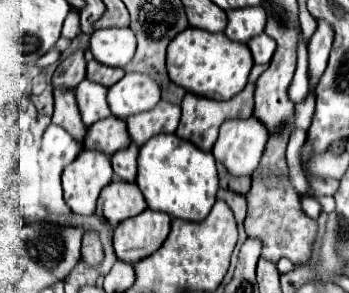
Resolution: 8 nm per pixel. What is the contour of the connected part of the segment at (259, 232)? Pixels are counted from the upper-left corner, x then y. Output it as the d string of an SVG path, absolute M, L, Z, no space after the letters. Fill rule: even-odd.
M288 134L270 136L260 166L252 174L252 188L246 194L248 216L244 220L244 226L248 238L256 238L262 242L264 260L276 264L280 258L288 258L292 264L306 264L312 256L318 224L302 212L300 196L296 194L296 190L292 190L292 182L288 182L286 144Z

